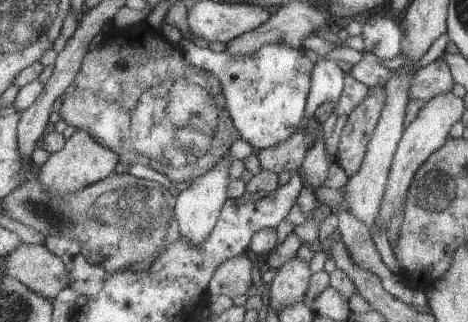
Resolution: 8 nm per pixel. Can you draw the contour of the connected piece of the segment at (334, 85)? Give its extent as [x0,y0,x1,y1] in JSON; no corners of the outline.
[298,59,345,129]

